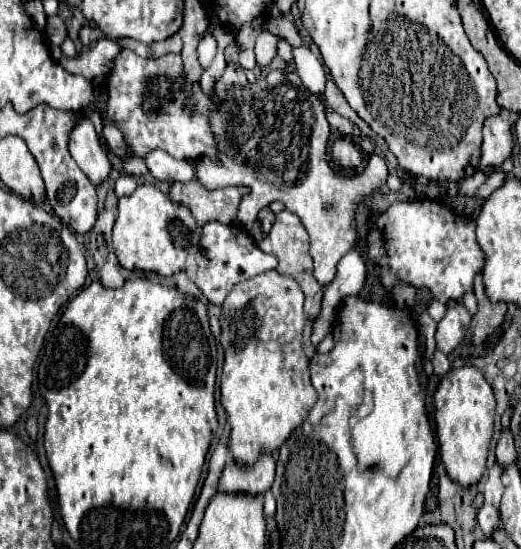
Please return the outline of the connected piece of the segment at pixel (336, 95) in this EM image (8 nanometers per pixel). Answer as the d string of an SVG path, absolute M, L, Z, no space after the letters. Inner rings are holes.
M326 73L325 75L327 78L325 96L331 108L335 112L337 112L338 114L340 114L341 116L350 120L356 126L358 126L362 135L365 135L375 140L374 132L372 131L370 126L368 126L368 124L364 122L364 120L362 120L358 116L358 114L349 106L344 95L334 83L331 74Z

